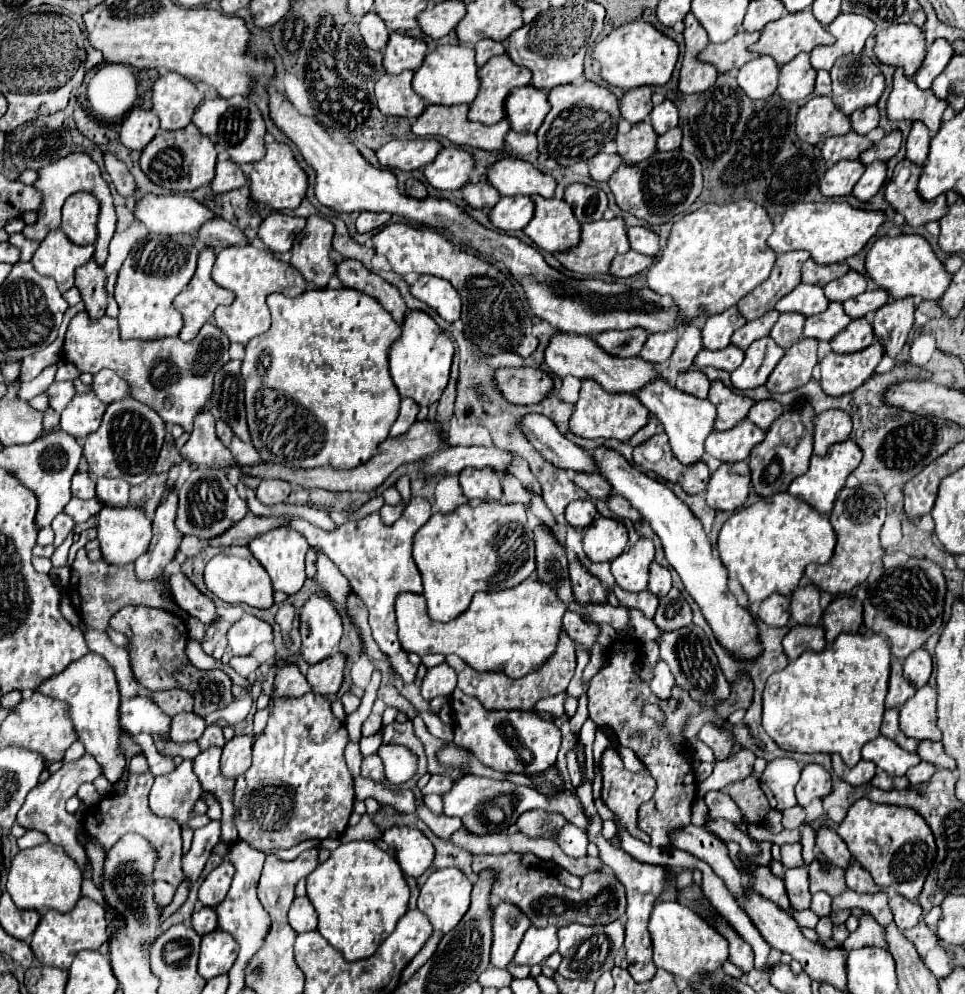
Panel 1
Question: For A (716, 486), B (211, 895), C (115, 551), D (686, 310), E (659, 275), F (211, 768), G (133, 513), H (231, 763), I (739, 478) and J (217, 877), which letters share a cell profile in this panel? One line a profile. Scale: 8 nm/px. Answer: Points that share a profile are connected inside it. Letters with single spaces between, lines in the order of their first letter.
A I
B J
C G
D E
F
H

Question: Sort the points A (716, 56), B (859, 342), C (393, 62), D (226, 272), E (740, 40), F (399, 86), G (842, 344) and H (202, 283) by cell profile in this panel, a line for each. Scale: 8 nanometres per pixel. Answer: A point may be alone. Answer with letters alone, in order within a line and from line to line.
A E
B G
C
D
F
H

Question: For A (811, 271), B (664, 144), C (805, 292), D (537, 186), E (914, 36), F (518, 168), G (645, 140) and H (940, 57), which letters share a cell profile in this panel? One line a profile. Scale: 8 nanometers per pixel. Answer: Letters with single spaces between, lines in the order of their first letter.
A
B
C
D F
E
G
H

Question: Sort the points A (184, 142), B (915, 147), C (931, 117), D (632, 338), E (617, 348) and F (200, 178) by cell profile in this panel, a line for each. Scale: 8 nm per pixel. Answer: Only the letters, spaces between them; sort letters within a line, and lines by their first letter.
A F
B
C
D E

